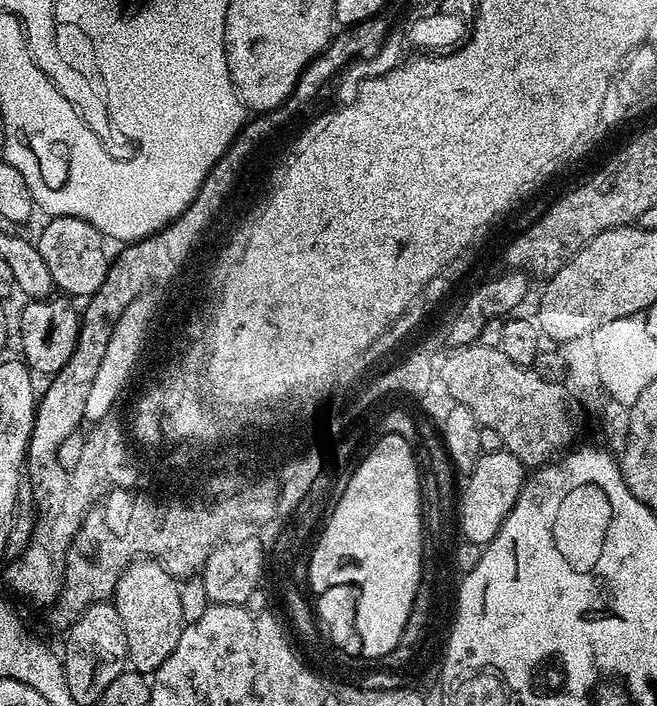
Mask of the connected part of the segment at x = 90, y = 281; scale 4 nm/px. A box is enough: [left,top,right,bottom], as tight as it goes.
[34,216,110,297]

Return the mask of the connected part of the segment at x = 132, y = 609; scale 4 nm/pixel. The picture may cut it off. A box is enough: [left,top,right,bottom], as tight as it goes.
[114,559,185,674]

